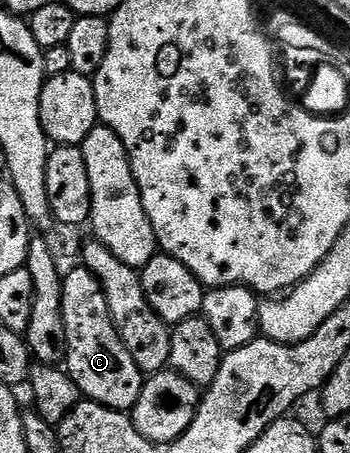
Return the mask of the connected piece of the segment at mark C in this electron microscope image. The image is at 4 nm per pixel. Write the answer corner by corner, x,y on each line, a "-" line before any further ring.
77,267
63,274
62,315
68,340
66,371
87,400
111,409
130,411
136,406
146,380
130,351
126,351
100,281
93,273

